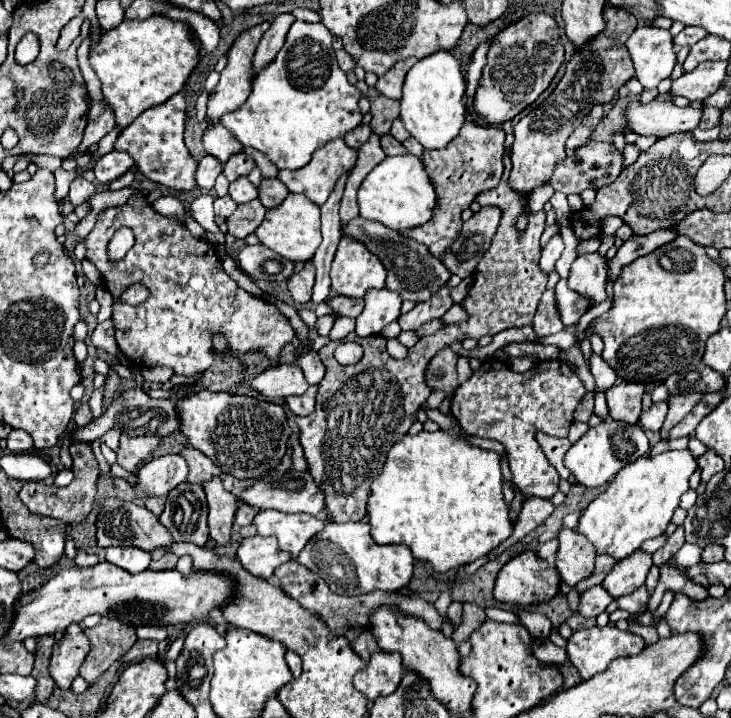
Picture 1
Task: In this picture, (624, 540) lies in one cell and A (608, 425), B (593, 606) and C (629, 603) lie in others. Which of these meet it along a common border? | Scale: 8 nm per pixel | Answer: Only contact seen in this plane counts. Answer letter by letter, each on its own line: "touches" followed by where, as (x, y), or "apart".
A: touches (624, 467)
B: apart
C: apart

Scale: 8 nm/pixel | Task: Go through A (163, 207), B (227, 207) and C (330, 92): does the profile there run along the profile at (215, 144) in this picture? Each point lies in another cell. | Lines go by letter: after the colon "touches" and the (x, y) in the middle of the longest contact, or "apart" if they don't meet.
A: apart
B: apart
C: touches (232, 134)

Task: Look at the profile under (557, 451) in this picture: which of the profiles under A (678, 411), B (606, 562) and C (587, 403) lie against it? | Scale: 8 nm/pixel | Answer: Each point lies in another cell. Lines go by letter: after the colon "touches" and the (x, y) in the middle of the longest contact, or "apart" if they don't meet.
A: apart
B: apart
C: apart

